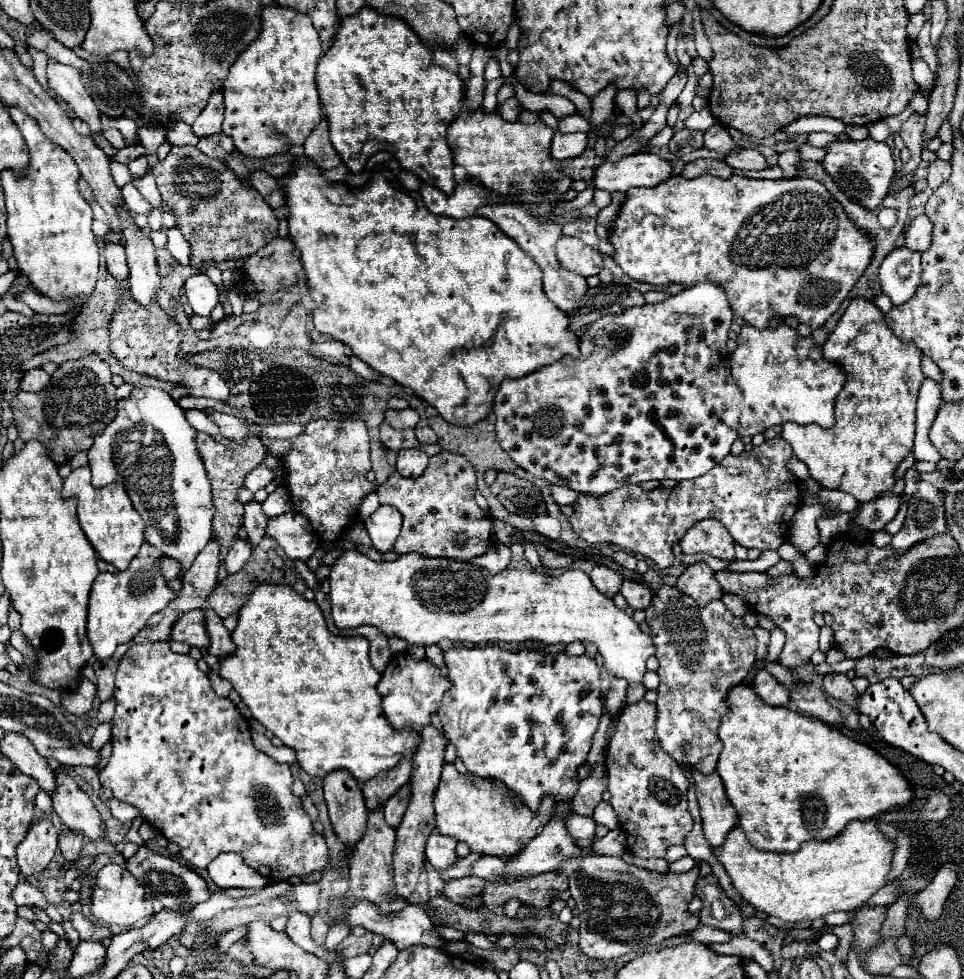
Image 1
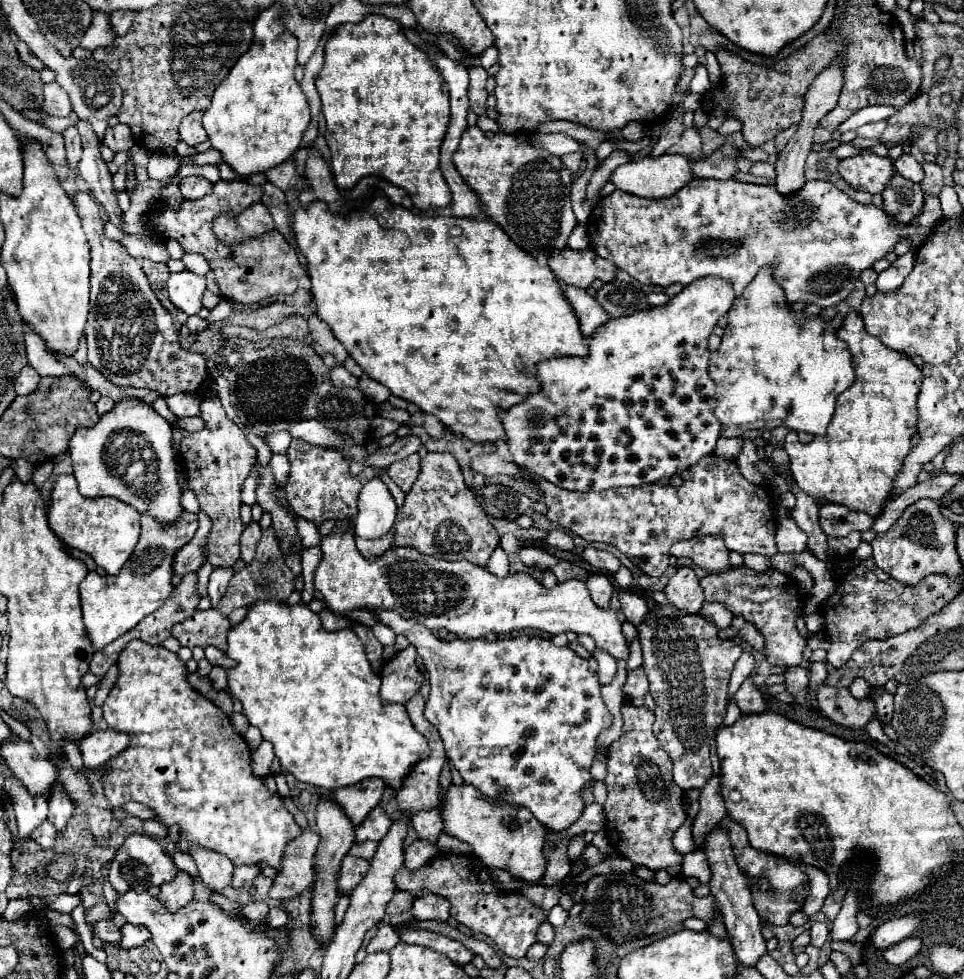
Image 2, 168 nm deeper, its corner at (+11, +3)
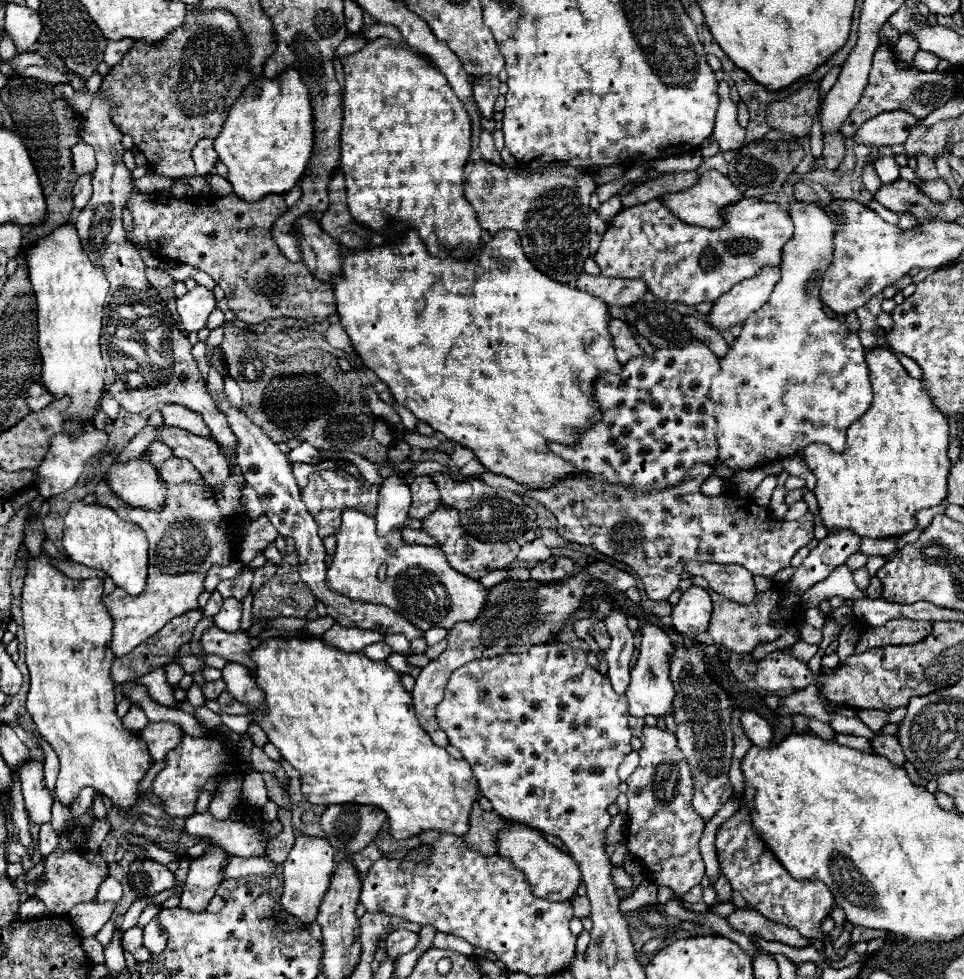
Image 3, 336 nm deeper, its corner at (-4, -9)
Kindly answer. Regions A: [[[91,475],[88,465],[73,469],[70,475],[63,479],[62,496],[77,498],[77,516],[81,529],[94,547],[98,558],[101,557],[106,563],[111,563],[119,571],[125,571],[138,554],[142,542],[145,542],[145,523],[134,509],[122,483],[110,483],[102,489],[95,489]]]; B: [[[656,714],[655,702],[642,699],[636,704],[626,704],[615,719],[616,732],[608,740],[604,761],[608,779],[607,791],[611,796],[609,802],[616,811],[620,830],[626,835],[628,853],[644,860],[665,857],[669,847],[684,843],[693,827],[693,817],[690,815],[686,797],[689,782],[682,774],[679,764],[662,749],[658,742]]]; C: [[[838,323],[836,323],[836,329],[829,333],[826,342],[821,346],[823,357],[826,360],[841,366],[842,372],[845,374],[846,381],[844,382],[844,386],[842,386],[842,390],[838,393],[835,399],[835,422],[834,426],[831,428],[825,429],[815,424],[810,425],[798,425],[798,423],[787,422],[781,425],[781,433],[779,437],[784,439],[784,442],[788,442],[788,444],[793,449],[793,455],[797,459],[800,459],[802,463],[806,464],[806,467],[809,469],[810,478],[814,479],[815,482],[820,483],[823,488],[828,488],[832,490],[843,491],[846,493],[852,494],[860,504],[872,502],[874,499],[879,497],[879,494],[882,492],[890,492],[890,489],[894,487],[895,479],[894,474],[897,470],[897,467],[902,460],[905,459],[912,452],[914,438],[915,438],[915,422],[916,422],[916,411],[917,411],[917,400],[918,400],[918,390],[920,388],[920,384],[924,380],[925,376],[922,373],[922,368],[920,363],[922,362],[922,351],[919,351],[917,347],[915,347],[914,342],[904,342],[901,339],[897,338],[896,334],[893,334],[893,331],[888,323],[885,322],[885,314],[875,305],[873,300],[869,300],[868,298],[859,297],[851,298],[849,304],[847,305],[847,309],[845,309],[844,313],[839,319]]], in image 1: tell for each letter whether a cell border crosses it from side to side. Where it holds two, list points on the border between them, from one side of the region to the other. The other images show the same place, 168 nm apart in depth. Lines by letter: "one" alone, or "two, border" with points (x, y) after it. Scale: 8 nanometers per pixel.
A: one
B: one
C: one

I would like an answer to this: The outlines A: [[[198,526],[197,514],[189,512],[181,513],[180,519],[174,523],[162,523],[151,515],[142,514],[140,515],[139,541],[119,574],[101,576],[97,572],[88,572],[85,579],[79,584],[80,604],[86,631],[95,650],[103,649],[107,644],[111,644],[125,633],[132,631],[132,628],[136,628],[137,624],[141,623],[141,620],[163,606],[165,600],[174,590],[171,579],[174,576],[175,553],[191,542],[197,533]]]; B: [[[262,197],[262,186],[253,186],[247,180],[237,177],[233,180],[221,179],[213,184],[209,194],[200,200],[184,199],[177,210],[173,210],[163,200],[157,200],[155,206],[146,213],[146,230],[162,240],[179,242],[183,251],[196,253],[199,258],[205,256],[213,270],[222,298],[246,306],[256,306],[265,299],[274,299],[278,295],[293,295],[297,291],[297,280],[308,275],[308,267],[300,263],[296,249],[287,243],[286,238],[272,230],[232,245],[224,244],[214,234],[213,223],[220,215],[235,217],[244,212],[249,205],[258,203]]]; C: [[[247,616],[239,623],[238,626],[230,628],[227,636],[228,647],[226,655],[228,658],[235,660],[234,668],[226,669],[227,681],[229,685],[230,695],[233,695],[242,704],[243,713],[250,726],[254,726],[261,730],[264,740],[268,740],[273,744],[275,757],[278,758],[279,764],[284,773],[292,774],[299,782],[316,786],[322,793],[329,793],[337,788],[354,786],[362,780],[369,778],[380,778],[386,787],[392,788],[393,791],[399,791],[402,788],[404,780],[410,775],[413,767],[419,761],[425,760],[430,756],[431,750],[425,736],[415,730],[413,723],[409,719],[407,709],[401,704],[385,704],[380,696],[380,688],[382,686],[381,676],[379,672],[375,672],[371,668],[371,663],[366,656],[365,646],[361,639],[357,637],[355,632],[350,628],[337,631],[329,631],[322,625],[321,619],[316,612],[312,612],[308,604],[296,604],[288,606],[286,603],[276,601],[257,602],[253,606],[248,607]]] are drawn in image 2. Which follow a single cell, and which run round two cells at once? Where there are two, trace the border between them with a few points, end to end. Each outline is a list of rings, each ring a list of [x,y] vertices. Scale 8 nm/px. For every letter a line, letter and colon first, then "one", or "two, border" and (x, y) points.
A: one
B: one
C: one

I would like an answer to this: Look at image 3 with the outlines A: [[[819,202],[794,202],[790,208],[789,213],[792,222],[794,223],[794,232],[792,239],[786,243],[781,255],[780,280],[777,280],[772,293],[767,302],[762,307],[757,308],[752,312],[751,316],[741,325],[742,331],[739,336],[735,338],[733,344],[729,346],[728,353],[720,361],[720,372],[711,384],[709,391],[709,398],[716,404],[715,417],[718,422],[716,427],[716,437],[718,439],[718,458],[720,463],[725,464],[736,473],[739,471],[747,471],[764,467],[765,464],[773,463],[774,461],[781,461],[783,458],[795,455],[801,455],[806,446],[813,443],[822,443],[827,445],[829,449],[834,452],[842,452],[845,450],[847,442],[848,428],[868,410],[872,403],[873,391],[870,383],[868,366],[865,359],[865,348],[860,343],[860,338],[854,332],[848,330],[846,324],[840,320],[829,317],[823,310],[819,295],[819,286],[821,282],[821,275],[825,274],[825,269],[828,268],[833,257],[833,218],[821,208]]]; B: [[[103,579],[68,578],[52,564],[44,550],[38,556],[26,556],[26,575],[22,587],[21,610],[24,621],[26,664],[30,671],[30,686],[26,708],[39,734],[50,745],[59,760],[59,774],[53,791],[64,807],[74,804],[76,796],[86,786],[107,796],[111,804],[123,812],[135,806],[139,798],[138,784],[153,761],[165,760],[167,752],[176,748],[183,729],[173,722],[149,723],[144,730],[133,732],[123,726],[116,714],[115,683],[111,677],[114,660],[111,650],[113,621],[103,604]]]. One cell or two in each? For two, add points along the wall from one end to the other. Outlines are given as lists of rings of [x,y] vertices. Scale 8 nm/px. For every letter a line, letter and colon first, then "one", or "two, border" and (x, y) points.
A: one
B: two, border (136, 734), (145, 745), (147, 754), (153, 760)

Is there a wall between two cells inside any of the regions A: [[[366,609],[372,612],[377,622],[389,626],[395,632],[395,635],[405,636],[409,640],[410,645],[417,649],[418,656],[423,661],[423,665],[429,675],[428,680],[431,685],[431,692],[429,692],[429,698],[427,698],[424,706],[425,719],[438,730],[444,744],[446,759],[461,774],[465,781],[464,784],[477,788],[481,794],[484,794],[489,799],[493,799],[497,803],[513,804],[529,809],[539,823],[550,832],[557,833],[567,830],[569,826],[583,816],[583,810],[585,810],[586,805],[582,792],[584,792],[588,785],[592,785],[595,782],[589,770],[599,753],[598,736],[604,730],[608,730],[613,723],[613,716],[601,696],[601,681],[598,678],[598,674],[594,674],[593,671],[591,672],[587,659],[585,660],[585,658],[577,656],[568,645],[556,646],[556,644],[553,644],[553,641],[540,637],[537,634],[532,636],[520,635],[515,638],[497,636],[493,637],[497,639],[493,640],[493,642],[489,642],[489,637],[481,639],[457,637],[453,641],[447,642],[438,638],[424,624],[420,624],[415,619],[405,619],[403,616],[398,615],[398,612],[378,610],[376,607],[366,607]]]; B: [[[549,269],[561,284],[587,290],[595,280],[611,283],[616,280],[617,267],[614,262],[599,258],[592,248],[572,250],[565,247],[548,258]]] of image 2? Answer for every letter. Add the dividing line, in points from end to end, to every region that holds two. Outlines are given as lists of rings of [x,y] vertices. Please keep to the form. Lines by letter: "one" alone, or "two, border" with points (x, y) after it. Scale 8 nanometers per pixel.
A: one
B: one

